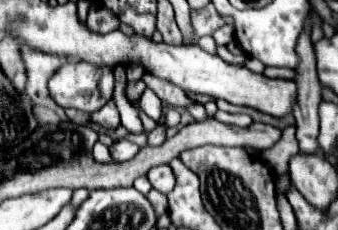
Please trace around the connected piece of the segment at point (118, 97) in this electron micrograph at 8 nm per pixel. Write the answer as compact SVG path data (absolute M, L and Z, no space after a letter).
M117 66L117 70L113 70L113 72L115 72L115 94L113 94L113 100L117 102L117 110L119 110L119 116L121 116L121 124L129 132L141 134L143 132L143 126L141 126L141 120L139 120L137 108L125 96L125 86L127 86L125 66Z

